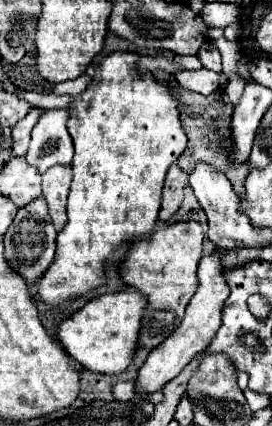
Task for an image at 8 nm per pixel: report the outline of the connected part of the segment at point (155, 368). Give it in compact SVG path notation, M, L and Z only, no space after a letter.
M210 253L210 255L202 257L202 261L198 265L198 281L200 281L198 291L190 299L180 327L168 339L164 339L156 349L152 349L146 363L140 367L140 373L138 373L138 379L136 379L136 393L150 395L154 391L160 391L198 353L202 353L210 345L212 335L218 331L222 305L224 305L224 299L228 295L228 285L226 285L226 279L222 275L222 261L220 261L218 253Z

